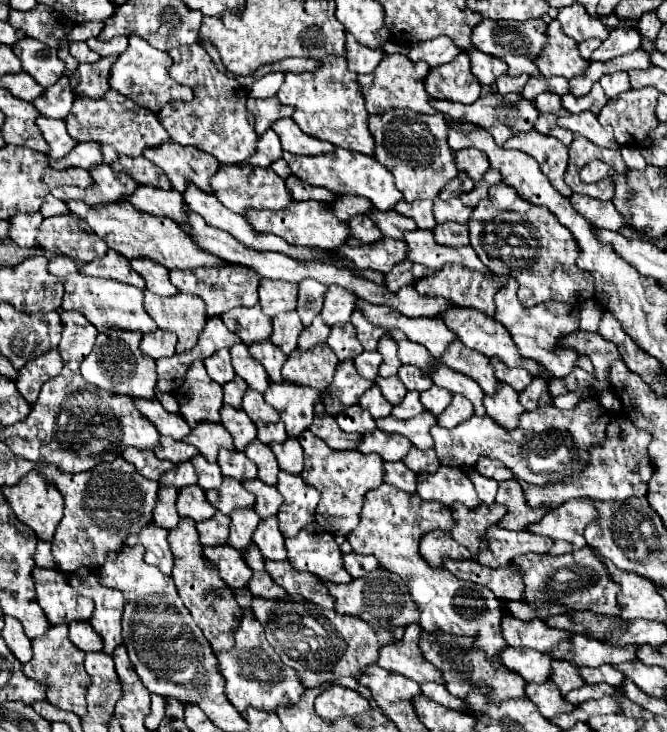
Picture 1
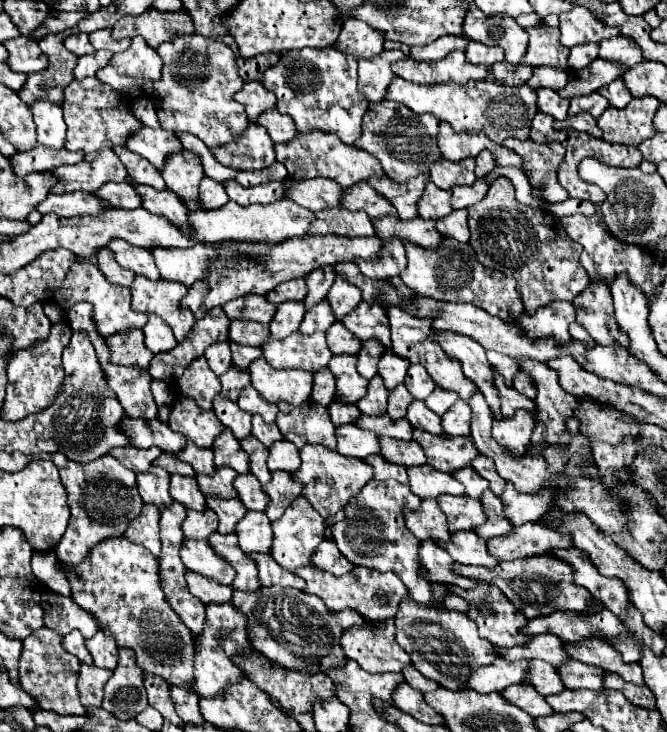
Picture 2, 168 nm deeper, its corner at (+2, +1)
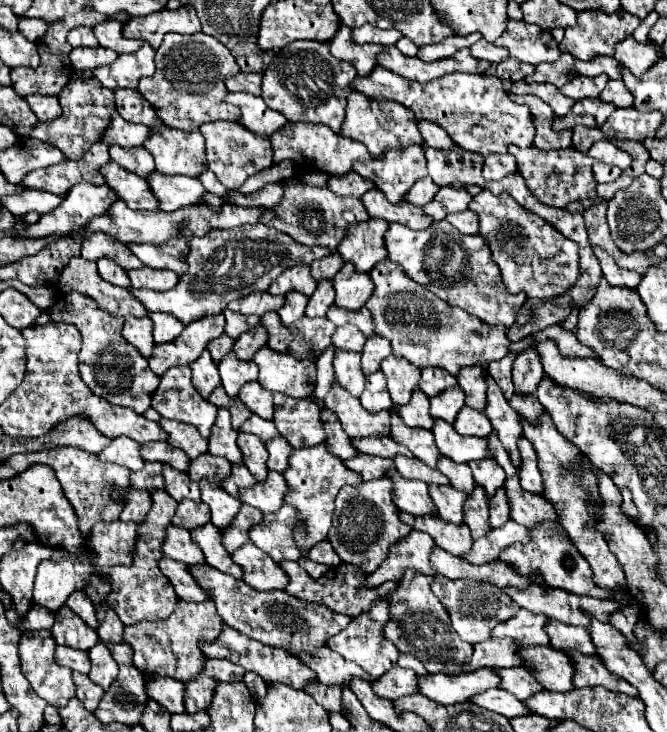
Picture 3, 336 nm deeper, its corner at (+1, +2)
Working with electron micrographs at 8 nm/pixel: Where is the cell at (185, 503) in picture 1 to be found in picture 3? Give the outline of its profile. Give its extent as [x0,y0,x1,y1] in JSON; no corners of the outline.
[162,466,200,500]

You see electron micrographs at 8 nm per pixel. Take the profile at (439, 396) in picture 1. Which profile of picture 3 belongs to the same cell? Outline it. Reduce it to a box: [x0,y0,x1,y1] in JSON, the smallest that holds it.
[430,386,466,422]

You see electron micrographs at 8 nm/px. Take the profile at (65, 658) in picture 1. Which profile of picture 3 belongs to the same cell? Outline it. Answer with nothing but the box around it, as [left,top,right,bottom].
[18,630,74,708]

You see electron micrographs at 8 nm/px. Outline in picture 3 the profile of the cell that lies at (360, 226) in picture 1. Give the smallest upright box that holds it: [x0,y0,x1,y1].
[260,178,370,250]

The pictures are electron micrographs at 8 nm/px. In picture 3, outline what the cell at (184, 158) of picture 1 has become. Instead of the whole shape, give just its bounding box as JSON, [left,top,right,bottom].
[100,112,150,148]

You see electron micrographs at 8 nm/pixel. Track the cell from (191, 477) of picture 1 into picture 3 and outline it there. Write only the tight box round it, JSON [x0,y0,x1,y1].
[140,442,190,472]

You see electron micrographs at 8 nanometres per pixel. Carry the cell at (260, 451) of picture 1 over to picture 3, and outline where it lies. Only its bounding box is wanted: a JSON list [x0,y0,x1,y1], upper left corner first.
[238,434,266,482]

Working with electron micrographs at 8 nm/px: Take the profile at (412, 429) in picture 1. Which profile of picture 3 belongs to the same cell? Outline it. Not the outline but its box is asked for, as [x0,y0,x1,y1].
[324,380,390,436]

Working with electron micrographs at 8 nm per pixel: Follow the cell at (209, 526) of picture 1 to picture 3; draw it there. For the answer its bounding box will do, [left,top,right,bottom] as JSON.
[172,500,210,530]

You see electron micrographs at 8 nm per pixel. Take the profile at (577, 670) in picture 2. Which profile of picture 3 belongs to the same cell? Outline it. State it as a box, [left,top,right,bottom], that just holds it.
[518,646,574,692]

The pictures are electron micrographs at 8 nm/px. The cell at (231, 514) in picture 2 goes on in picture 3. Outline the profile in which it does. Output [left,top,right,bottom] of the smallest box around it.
[200,480,240,528]

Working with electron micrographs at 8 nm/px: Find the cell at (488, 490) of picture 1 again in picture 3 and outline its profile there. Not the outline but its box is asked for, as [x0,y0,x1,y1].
[436,456,476,494]

